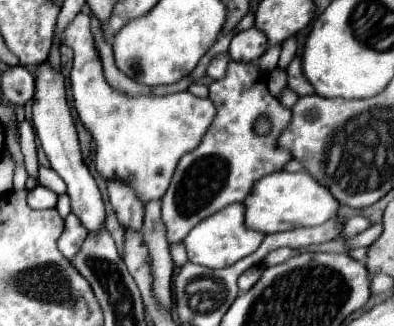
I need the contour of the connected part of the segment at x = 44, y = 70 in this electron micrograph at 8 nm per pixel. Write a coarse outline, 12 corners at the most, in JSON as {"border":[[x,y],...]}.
{"border":[[37,67],[33,127],[89,233],[105,207],[83,165],[61,71]]}

